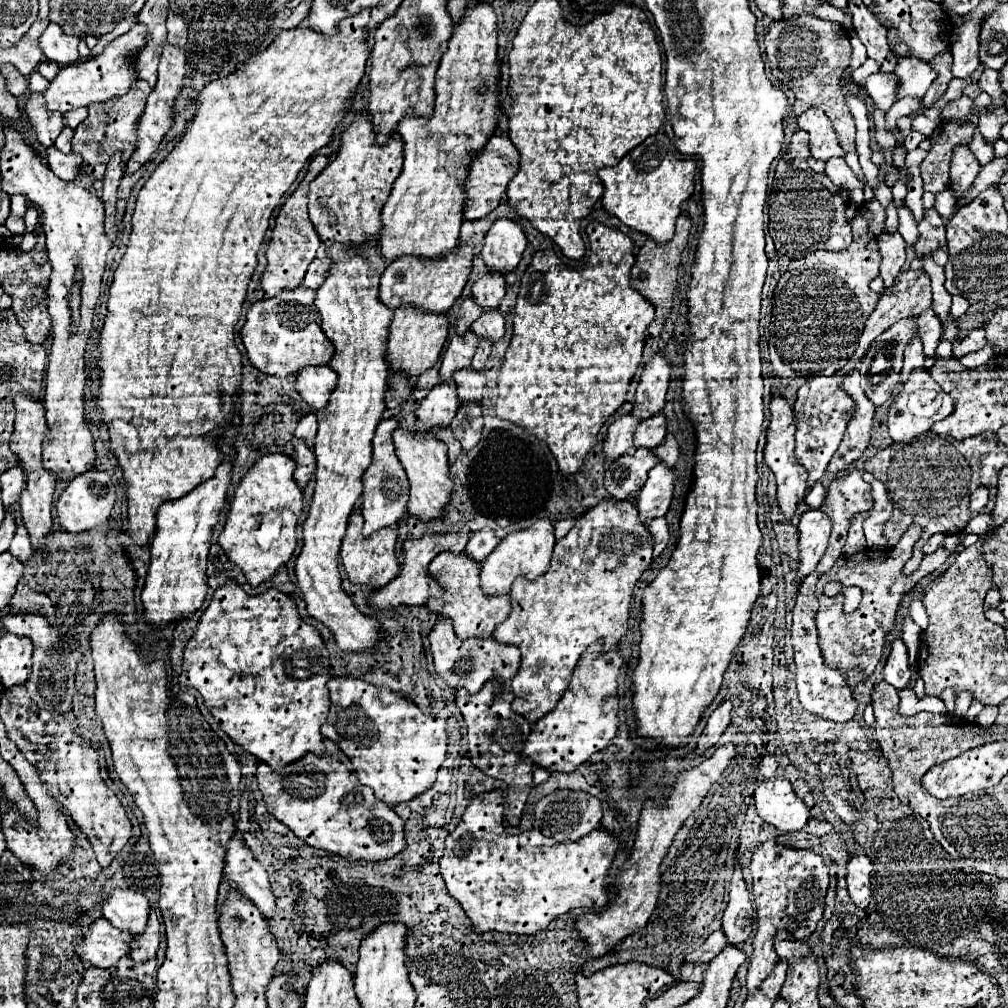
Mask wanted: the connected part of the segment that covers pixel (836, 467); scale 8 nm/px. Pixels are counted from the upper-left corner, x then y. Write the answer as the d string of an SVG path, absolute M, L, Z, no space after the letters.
M855 367L855 371L847 375L847 381L843 381L843 387L847 389L847 393L851 393L851 397L855 397L857 411L855 411L855 417L851 419L851 425L847 427L847 433L845 433L839 449L835 451L835 455L829 461L831 473L845 471L867 449L869 431L871 431L871 423L873 423L873 413L875 413L875 407L871 405L871 401L867 401L865 393L859 385L859 367Z

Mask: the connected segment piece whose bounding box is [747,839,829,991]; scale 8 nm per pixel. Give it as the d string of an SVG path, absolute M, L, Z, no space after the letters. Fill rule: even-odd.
M773 839L757 847L751 859L751 875L757 905L757 933L753 937L747 991L755 991L773 973L773 967L777 963L773 935L779 929L791 931L791 937L795 941L805 941L815 931L825 909L825 893L829 887L829 871L819 855L807 849L789 849L777 845Z

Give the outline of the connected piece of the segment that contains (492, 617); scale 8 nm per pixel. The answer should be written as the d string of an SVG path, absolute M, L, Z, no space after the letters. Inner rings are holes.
M451 551L439 553L429 565L429 573L439 581L439 585L445 587L445 593L440 598L430 598L427 607L437 615L449 617L453 621L453 629L459 635L459 639L491 637L495 627L503 619L509 617L511 595L509 593L507 595L487 595L479 585L481 563L471 559L467 553L451 553Z

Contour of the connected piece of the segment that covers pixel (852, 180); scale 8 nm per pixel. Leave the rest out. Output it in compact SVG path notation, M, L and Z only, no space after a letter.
M833 157L831 161L827 161L827 169L825 175L839 187L845 187L849 191L849 201L857 203L857 207L863 203L863 185L861 181L855 177L855 173L847 167L845 159L837 159Z

